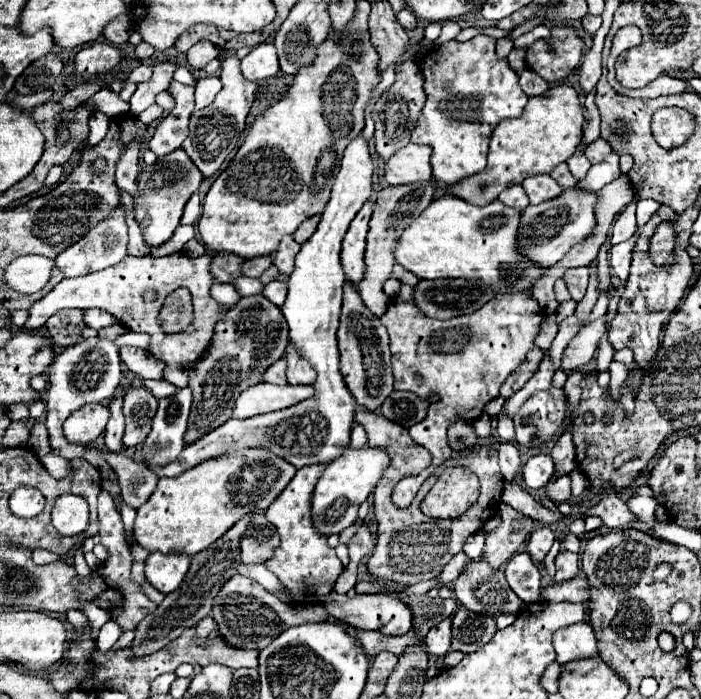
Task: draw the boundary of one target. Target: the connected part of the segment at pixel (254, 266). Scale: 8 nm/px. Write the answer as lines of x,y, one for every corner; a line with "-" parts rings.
267,255
267,257
255,257
251,261
245,261
243,265
243,275
247,277
261,277
265,269
269,269
273,265
273,257

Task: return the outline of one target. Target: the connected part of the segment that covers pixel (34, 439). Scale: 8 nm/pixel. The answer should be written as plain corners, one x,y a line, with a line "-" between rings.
37,421
31,429
31,437
29,437
29,447
39,455
47,455
51,451
51,445
49,445
49,435
47,435
47,427
45,423

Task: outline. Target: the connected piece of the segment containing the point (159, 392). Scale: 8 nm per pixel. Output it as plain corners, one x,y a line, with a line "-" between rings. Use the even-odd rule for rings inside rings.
157,379
157,381
143,381
143,385
157,397
157,399
163,399
163,397
169,397
169,395
175,395
179,389
165,381
165,379

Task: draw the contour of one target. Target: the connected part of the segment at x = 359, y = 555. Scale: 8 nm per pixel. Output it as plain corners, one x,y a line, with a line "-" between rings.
363,525
363,527
353,535
353,539
347,543
347,547
349,547
351,563
349,563
347,571
345,571
345,575
347,575
349,579
355,579
355,569
357,569
357,565
359,565
359,561
361,561
363,557
371,555
371,551
373,551
373,547
375,547
369,529

